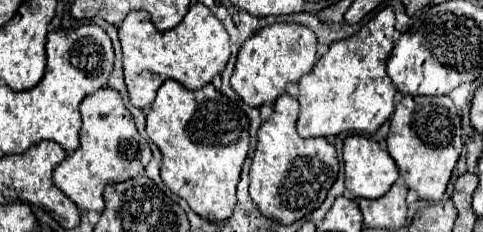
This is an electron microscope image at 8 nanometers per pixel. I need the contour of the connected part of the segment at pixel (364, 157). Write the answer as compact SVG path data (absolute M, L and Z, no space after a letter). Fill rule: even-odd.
M348 135L344 141L344 163L346 163L346 189L354 193L354 197L364 199L376 199L388 193L388 189L394 185L394 181L400 177L400 169L390 157L388 151L380 147L380 143L360 137L360 135Z

